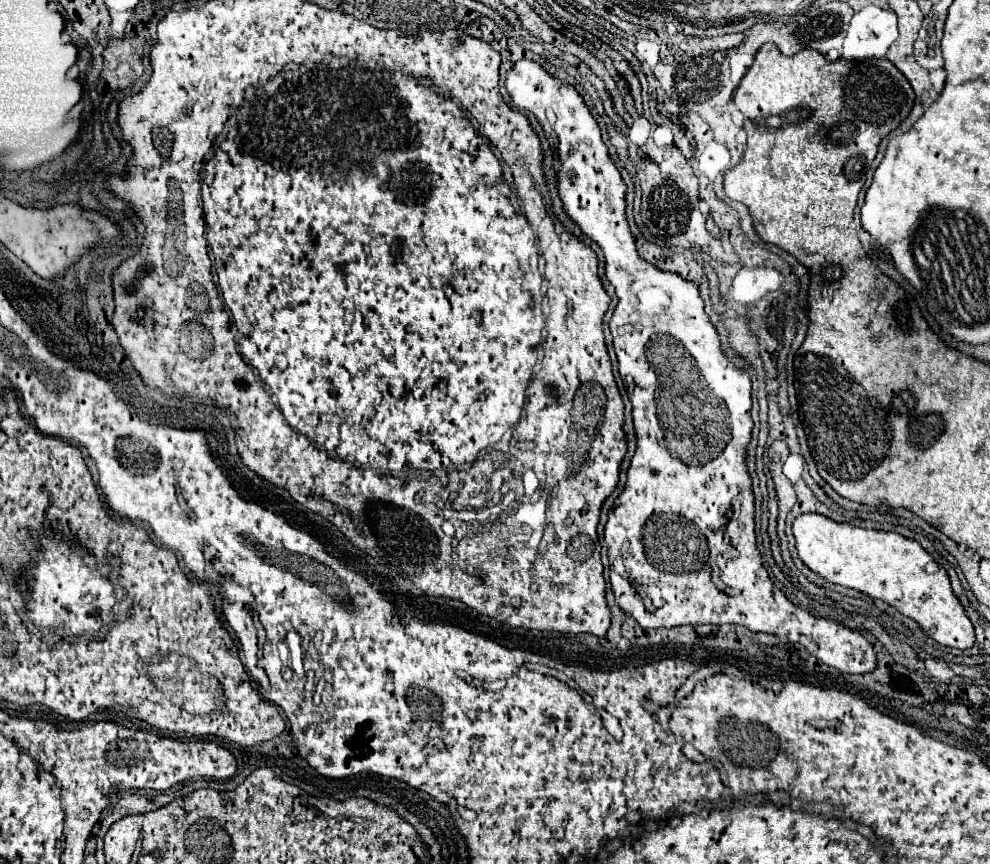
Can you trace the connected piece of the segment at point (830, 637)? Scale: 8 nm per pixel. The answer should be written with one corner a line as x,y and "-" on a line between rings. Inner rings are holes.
520,59
508,71
506,89
512,97
512,103
520,109
532,111
542,123
548,139
552,139
558,151
554,169
558,173
558,193
564,209
580,225
580,229
602,247
606,257
606,277
616,287
616,295
620,299
610,321
610,331
614,337
620,375
622,379
632,377
634,381
634,389
628,393
628,397
634,407
632,415
636,421
638,449
628,469
626,487
616,499
614,509
610,511
604,535
610,559
624,559
630,579
646,587
646,593
652,599
656,611
650,613
636,593
634,584
611,570
610,583
617,604
644,629
698,623
734,623
744,625
750,631
764,631
786,637
792,643
800,643
808,649
808,653
842,673
874,671
876,653
872,643
864,635
834,619
814,617
812,613
796,607
770,581
768,571
762,565
760,551
756,547
754,491
746,467
746,449
754,427
750,417
750,375
744,369
736,367
722,353
718,329
710,323
710,317
704,311
704,301
700,297
698,285
682,279
678,273
666,273
638,255
636,241
626,221
626,183
616,165
612,163
608,149
602,141
600,127
592,117
590,109
586,107
582,95
572,85
552,77
540,63
530,59
-
656,369
664,369
664,383
660,381
-
694,409
726,409
726,425
730,425
730,437
726,437
726,429
722,429
722,421
718,421
718,417
702,417
702,413
694,413
-
726,533
730,537
730,547
734,549
726,549
-
714,569
722,571
722,591
712,581

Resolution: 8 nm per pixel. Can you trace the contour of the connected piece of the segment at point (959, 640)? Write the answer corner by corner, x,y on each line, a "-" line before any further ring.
804,513
796,517
792,529
798,555
826,581
886,601
902,615
918,621
924,633
940,645
956,649
970,649
974,645
974,625
954,595
948,573
940,571
930,575
924,571
930,555
918,541
906,539
894,531
874,531
854,527
850,523
836,523
818,513

